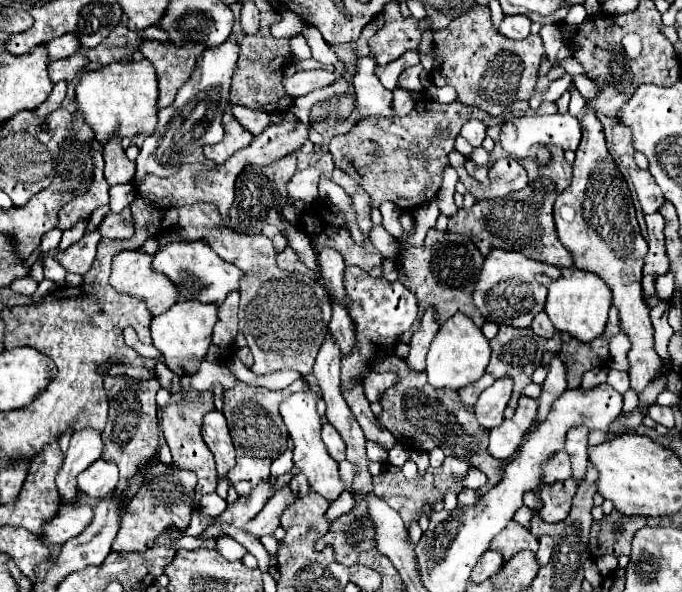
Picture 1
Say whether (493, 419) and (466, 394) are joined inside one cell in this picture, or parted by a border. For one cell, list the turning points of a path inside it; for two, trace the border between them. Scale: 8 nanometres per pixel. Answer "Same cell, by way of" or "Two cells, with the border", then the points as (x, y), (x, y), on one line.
Two cells, with the border (474, 408), (481, 393), (493, 385), (496, 378)

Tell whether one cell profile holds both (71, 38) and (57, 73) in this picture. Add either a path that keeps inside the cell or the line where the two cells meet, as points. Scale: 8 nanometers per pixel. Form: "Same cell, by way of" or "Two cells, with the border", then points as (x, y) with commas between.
Two cells, with the border (50, 60), (67, 59), (67, 57), (71, 57), (71, 55), (74, 55), (76, 52), (81, 51)

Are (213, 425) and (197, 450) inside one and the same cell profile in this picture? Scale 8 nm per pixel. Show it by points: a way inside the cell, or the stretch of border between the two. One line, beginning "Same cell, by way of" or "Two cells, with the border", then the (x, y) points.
Two cells, with the border (215, 410), (209, 411), (205, 415), (202, 436), (203, 441), (213, 454), (218, 478)

